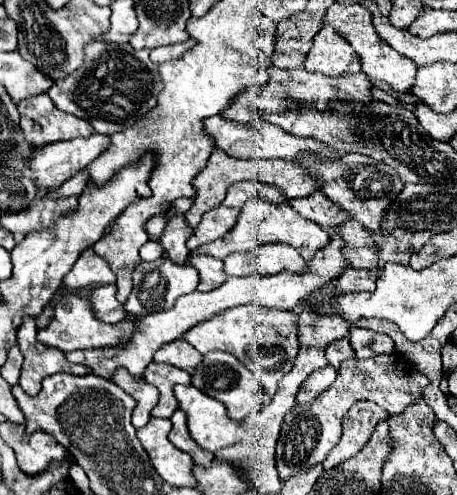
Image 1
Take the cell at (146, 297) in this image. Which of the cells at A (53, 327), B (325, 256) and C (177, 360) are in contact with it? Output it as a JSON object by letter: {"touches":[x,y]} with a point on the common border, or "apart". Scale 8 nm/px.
{"A":{"touches":[134,314]},"B":{"touches":[171,307]},"C":"apart"}

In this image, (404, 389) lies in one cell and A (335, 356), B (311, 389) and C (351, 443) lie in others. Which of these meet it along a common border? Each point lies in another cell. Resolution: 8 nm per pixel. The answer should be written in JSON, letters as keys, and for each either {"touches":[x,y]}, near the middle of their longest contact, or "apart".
{"A":{"touches":[345,360]},"B":{"touches":[321,393]},"C":{"touches":[346,412]}}

